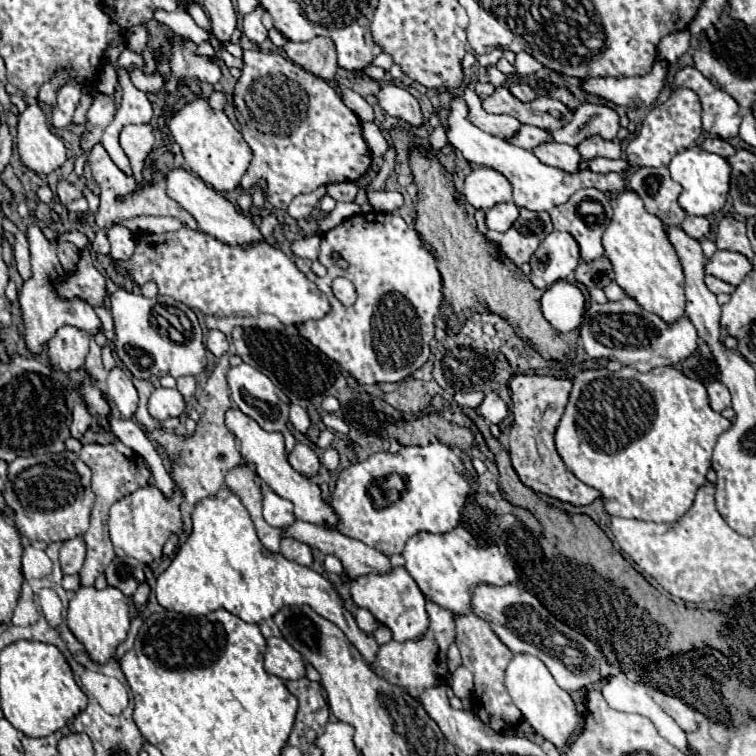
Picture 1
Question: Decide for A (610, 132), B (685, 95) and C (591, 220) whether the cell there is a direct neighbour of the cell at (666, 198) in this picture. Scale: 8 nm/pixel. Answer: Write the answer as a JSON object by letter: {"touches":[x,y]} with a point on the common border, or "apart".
{"A":"apart","B":{"touches":[651,166]},"C":"apart"}

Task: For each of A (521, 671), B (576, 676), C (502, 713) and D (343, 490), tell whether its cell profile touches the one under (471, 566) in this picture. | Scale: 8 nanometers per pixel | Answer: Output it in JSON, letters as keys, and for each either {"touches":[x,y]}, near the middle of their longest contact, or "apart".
{"A":"apart","B":{"touches":[486,583]},"C":{"touches":[462,614]},"D":{"touches":[430,533]}}

